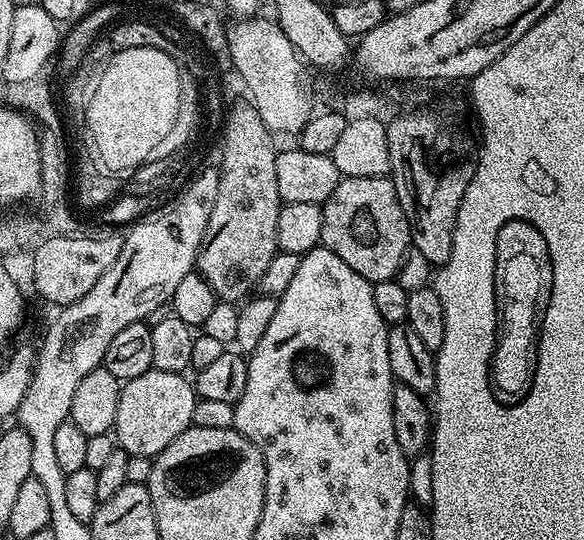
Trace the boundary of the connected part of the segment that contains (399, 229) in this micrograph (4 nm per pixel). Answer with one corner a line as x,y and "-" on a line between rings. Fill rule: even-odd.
387,176
340,179
337,190
329,194
322,206
322,247
333,250
341,262
357,270
357,274
370,280
372,285
400,275
403,259
411,248
411,226
397,198
394,180

